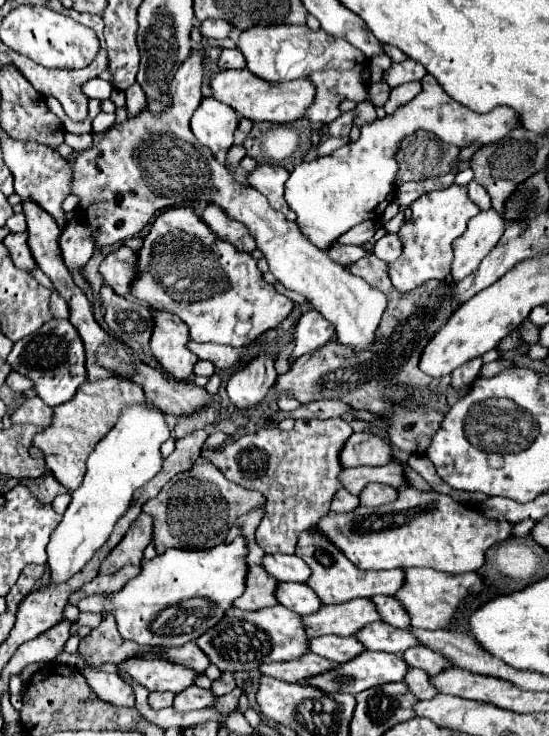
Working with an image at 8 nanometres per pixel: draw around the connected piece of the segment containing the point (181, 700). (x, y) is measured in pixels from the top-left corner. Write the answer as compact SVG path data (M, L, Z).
M193 685L175 695L173 709L175 711L195 711L195 709L211 707L215 701L217 701L217 697L209 689L201 689L201 687Z

